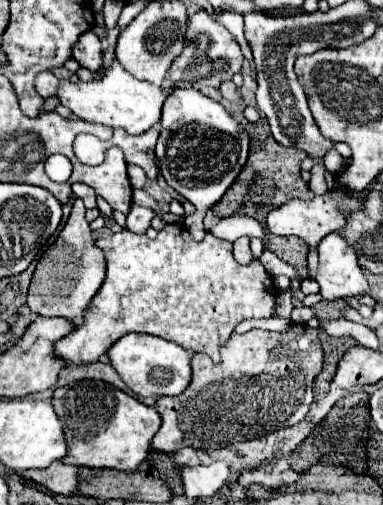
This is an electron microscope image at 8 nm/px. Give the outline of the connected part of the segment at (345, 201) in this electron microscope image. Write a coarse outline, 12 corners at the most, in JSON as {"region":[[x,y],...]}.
{"region":[[339,184],[313,200],[289,200],[267,216],[267,230],[299,236],[309,250],[345,226],[339,210],[365,196]]}

